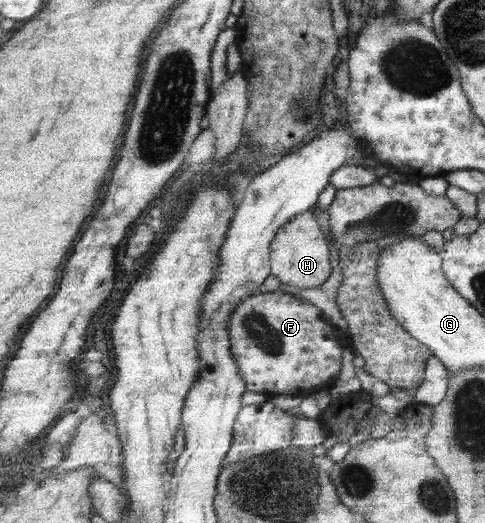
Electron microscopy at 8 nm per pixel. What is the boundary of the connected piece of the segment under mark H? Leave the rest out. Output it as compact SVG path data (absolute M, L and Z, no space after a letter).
M314 210L296 215L285 226L281 226L270 247L272 274L281 283L307 289L319 287L331 275L331 247L332 239L323 233L322 224Z

